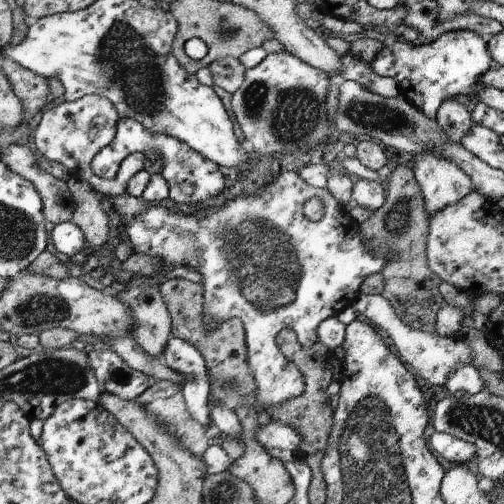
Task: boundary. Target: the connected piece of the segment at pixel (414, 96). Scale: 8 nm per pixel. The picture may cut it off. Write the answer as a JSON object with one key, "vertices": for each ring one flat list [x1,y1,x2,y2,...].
{"vertices":[[452,30,442,34,433,40,431,44,410,44,410,42,391,42,385,45,381,51,376,53,372,62,369,63,372,70,380,76,390,76,399,83,402,94,420,109,430,120,437,120,438,108,444,100,448,98,462,99,472,104,475,96,478,95,476,86,482,85,478,82,480,76,493,65,493,58,490,56,487,41,478,34,470,30]]}

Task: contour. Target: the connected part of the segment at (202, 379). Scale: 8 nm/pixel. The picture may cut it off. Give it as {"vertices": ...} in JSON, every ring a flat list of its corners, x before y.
{"vertices":[[170,337,162,356,163,363,186,378,182,385,184,402,190,416,205,428,210,424,208,394,210,385,204,357,189,342]]}

